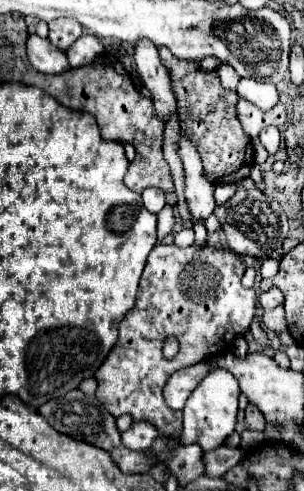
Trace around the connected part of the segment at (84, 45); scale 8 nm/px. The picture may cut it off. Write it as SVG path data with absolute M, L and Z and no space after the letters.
M82 34L82 38L78 38L78 42L74 42L74 46L70 46L70 50L66 50L66 56L70 60L72 68L80 68L90 64L96 56L104 54L104 44L90 36L90 34Z

